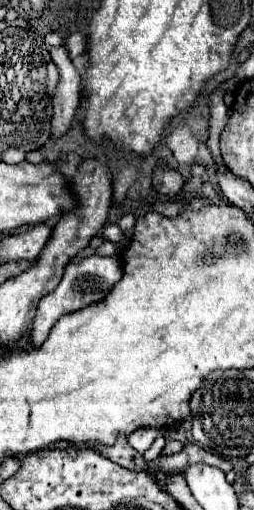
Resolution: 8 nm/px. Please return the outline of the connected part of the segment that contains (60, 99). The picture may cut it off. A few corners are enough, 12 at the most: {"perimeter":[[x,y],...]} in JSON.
{"perimeter":[[65,47],[49,53],[61,73],[53,97],[51,137],[71,129],[81,97],[81,75]]}

